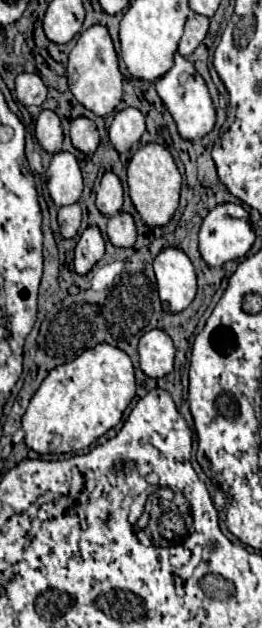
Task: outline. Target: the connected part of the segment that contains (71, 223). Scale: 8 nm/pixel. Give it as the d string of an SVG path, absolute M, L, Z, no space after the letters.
M69 204L59 210L59 226L61 226L61 234L65 238L73 238L79 230L79 224L81 224L79 204Z

